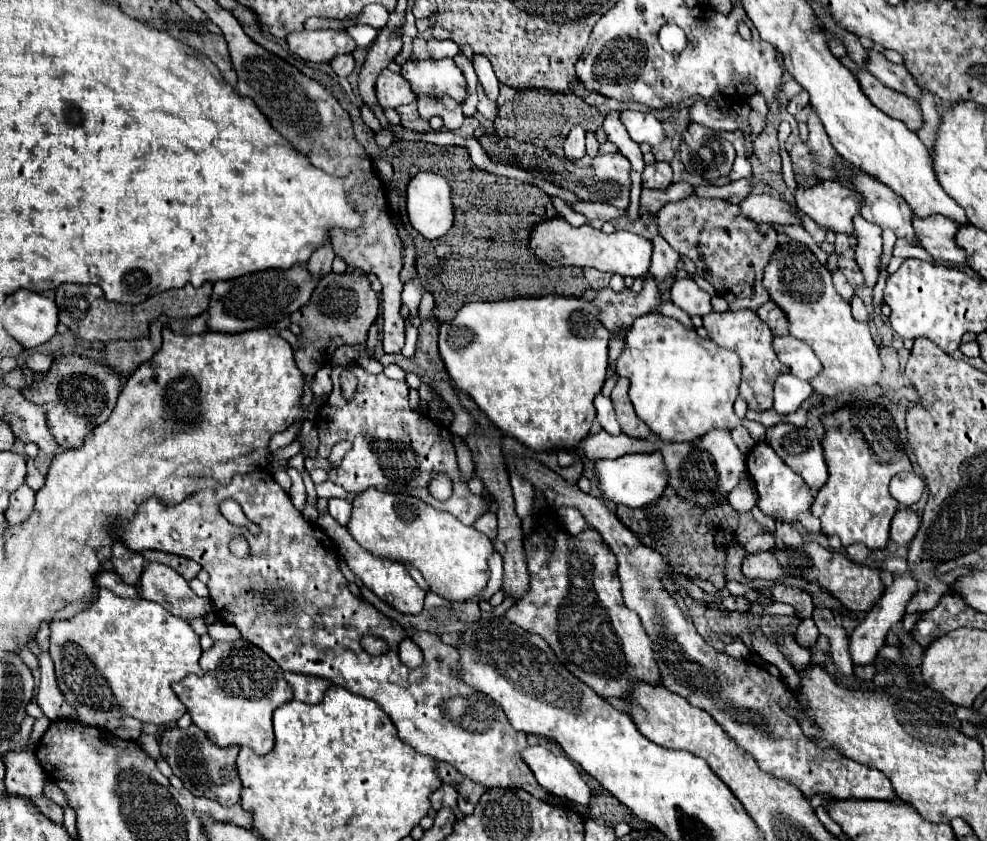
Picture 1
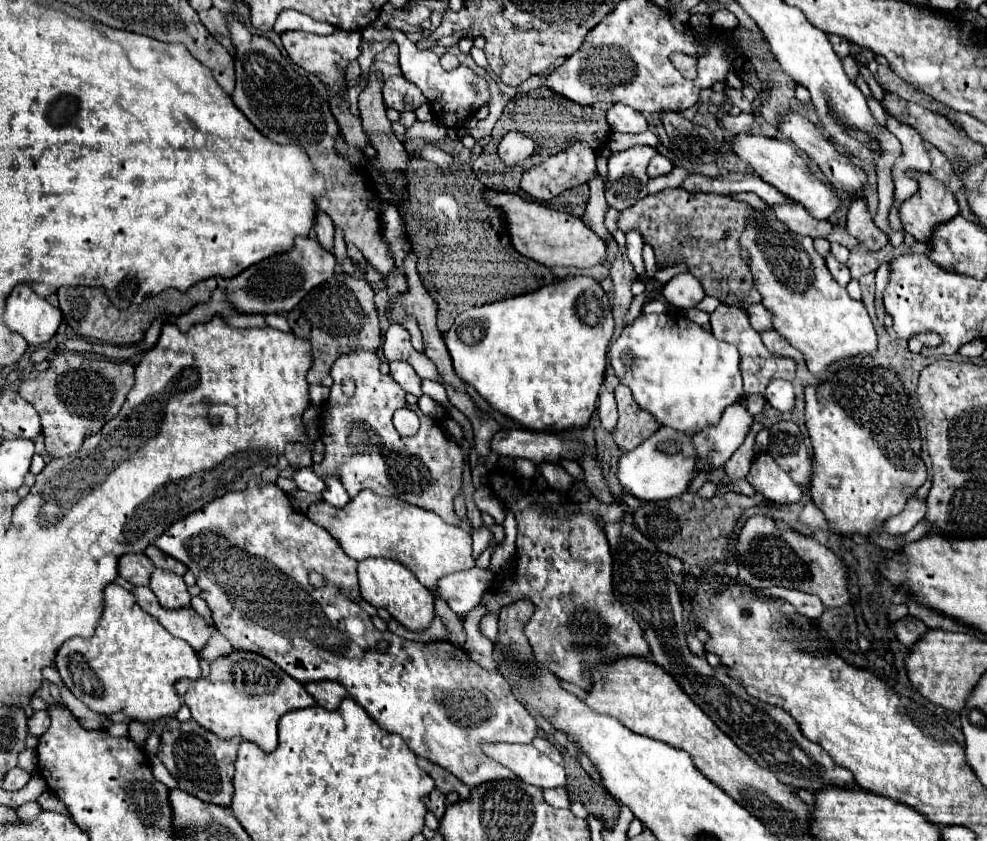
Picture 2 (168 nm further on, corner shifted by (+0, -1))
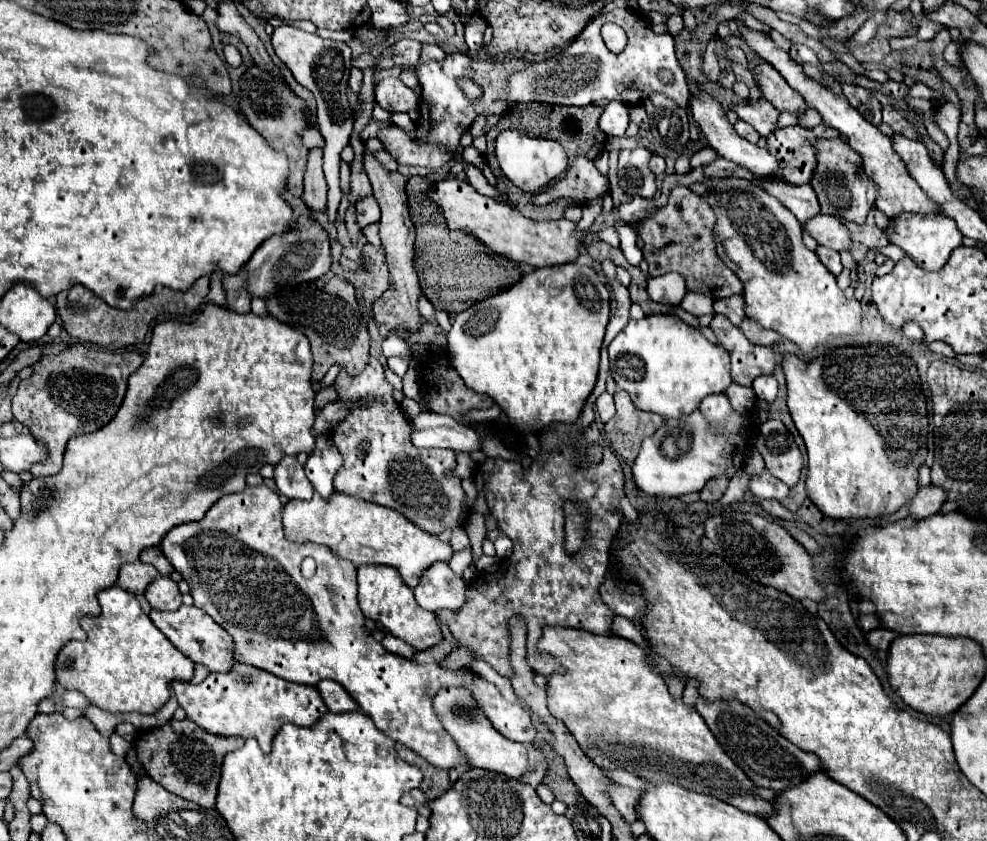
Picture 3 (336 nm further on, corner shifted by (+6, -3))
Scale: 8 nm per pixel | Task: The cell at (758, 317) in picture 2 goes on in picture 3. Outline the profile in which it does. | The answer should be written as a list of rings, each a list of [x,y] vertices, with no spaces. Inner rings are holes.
[[[741,295],[725,297],[725,299],[715,299],[713,311],[719,315],[725,315],[733,325],[739,325],[745,317],[745,301]]]

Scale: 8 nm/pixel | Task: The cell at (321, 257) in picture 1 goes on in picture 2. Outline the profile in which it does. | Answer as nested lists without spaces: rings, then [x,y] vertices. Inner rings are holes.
[[[317,211],[317,221],[315,221],[315,227],[313,227],[313,235],[325,251],[333,251],[333,233],[335,233],[335,229],[331,225],[331,219],[323,211]]]

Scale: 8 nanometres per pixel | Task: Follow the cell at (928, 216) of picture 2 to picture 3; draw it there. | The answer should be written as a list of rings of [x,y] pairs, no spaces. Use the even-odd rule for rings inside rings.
[[[743,29],[741,31],[741,37],[745,39],[745,43],[761,57],[765,59],[767,63],[771,63],[783,77],[785,81],[795,89],[799,91],[807,105],[813,109],[817,109],[821,115],[823,115],[823,123],[827,123],[829,127],[837,129],[841,135],[845,135],[849,139],[849,145],[861,153],[863,157],[863,169],[867,173],[867,177],[871,181],[875,181],[879,185],[879,199],[877,199],[877,209],[883,211],[887,217],[895,217],[899,213],[921,213],[921,215],[927,215],[927,213],[933,213],[937,211],[937,205],[933,205],[933,201],[927,199],[925,193],[921,193],[921,187],[917,185],[917,181],[913,181],[913,177],[909,177],[907,173],[907,167],[903,165],[903,161],[899,159],[897,153],[893,153],[893,147],[891,147],[891,139],[887,135],[883,135],[875,125],[871,125],[869,121],[865,121],[861,117],[861,113],[849,105],[849,101],[845,99],[845,95],[841,93],[841,97],[833,97],[833,93],[829,93],[829,89],[825,89],[821,83],[813,81],[811,77],[805,75],[803,67],[793,61],[789,57],[787,51],[775,47],[773,39],[767,35],[767,33],[759,33],[759,31],[751,31],[751,29]]]

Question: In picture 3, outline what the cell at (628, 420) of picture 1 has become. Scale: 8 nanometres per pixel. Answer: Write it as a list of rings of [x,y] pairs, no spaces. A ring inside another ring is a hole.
[[[623,389],[615,393],[615,405],[617,413],[605,423],[605,435],[611,443],[611,449],[631,465],[639,453],[641,441],[653,435],[665,423],[665,419],[637,409],[631,403],[629,393]]]

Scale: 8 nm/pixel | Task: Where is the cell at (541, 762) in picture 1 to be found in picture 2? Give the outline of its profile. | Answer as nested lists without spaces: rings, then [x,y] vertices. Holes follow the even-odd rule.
[[[493,743],[493,745],[483,745],[483,751],[491,759],[509,767],[515,775],[519,775],[521,781],[529,785],[537,785],[541,789],[567,787],[565,769],[553,763],[545,753],[537,751],[533,745]]]

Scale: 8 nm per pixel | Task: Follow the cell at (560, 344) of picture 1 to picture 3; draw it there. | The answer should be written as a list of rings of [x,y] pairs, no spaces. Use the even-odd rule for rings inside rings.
[[[565,263],[565,265],[555,265],[555,267],[543,267],[543,269],[535,269],[531,273],[525,273],[521,277],[521,281],[517,281],[513,287],[491,295],[483,301],[479,301],[477,305],[471,305],[469,309],[461,311],[449,333],[447,333],[447,341],[449,341],[449,359],[451,365],[457,369],[457,373],[461,375],[461,379],[465,381],[465,385],[477,393],[485,393],[489,397],[493,397],[493,401],[507,413],[509,421],[513,425],[527,425],[535,431],[551,425],[551,423],[575,423],[583,403],[587,401],[589,393],[595,387],[597,381],[597,371],[599,371],[599,353],[601,353],[603,345],[603,337],[605,337],[605,327],[609,323],[609,289],[605,285],[605,279],[599,277],[591,267],[587,265],[579,265],[579,263]]]

